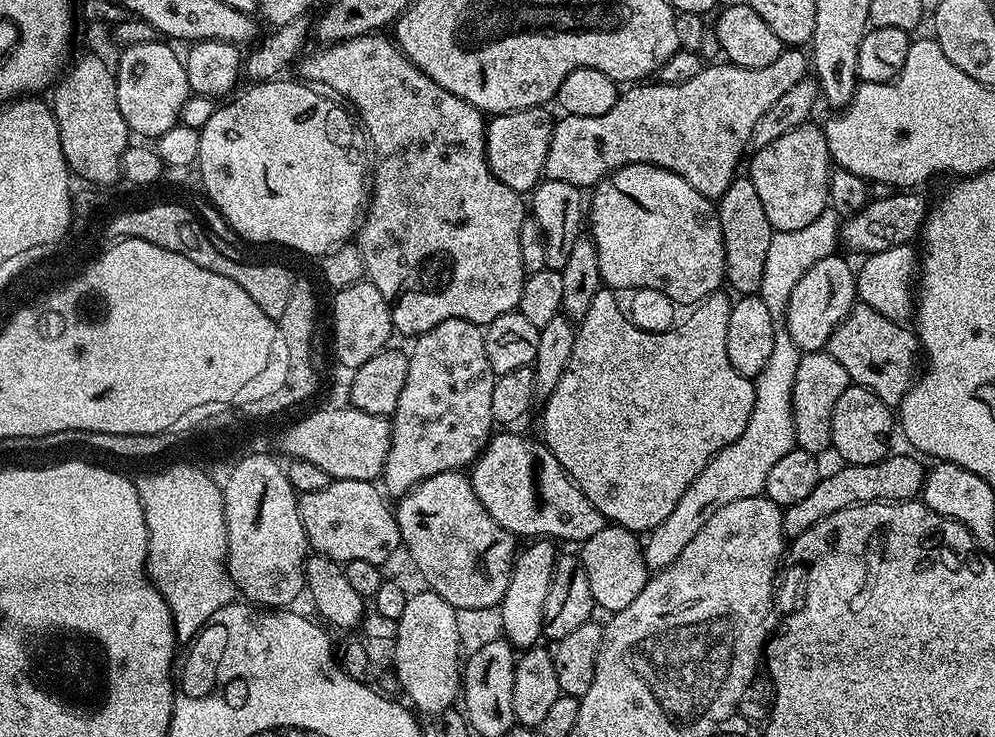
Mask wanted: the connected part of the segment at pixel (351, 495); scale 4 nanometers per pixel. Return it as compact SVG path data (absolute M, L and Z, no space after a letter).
M332 480L326 490L303 493L299 501L302 526L313 553L341 562L357 560L384 566L401 547L396 513L371 480Z

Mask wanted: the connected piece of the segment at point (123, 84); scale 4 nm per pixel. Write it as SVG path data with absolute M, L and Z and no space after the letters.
M159 39L141 44L131 44L129 48L123 49L119 54L120 65L115 65L116 93L118 94L118 110L122 110L122 118L126 118L129 133L138 135L140 138L151 136L157 138L166 134L172 127L180 124L180 111L190 95L186 70L181 53L176 53L173 45L161 42Z

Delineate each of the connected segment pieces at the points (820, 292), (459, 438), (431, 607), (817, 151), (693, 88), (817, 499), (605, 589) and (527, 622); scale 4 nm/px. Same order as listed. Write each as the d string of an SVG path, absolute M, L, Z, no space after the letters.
M833 254L822 258L822 262L814 262L814 266L810 266L810 270L798 278L798 286L794 286L790 302L784 308L782 324L790 338L794 338L794 346L798 346L801 353L818 352L827 349L830 334L834 334L834 330L857 303L853 265L848 265L840 254Z
M469 320L438 322L423 336L415 337L413 344L416 345L408 352L406 386L402 386L398 406L390 417L392 441L382 473L383 491L392 498L405 496L415 484L434 474L458 472L475 464L494 428L490 398L497 375L490 366L490 358L486 358L484 328Z
M413 591L409 595L406 610L402 610L396 622L396 639L391 645L392 660L396 663L396 680L400 683L401 690L408 695L407 703L417 713L425 712L428 716L439 717L457 703L462 692L462 653L455 622L457 609L452 608L450 602L446 602L446 598L442 598L437 592L423 591Z
M809 122L790 130L790 134L782 134L782 138L774 138L770 146L762 146L751 153L752 165L746 172L747 179L754 182L754 190L758 190L758 198L766 209L766 218L770 218L770 226L778 232L786 230L802 230L802 226L810 226L814 218L818 218L829 207L828 174L830 157L823 127L816 122Z
M788 46L770 62L770 66L747 68L737 64L721 62L701 67L690 82L677 84L661 84L659 82L636 82L617 95L614 106L606 110L606 114L598 114L598 118L582 118L581 116L561 115L552 125L550 150L546 150L546 166L544 176L549 180L570 182L581 190L591 189L600 183L605 176L617 172L627 164L653 164L659 168L678 174L678 178L686 178L698 194L707 200L719 201L720 195L737 179L736 167L740 159L749 151L754 134L754 126L758 126L758 118L794 86L794 82L805 79L810 72L810 60L804 56L799 47Z
M889 454L877 464L844 464L840 466L837 472L821 475L818 486L810 490L802 502L794 502L794 506L783 509L784 517L782 518L782 530L789 541L797 540L810 526L814 526L822 518L830 514L838 514L838 510L849 508L855 504L873 504L875 500L914 500L921 495L921 489L924 487L924 478L926 475L925 465L920 465L921 461L915 455L912 456L895 456Z
M609 523L594 538L585 540L578 555L586 566L586 579L590 582L590 594L597 609L605 608L608 614L626 610L646 586L649 578L644 546L637 533L621 528L619 524Z
M536 538L525 544L528 545L519 549L512 565L510 586L506 586L506 594L498 605L504 623L503 639L516 650L527 650L541 639L544 631L542 606L546 606L546 594L550 594L550 582L558 559L557 545L551 539Z

